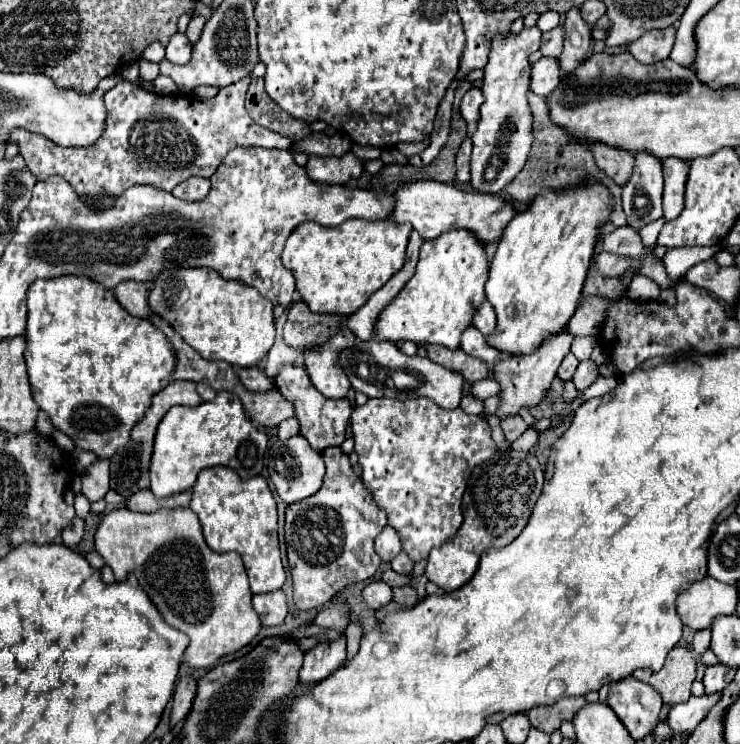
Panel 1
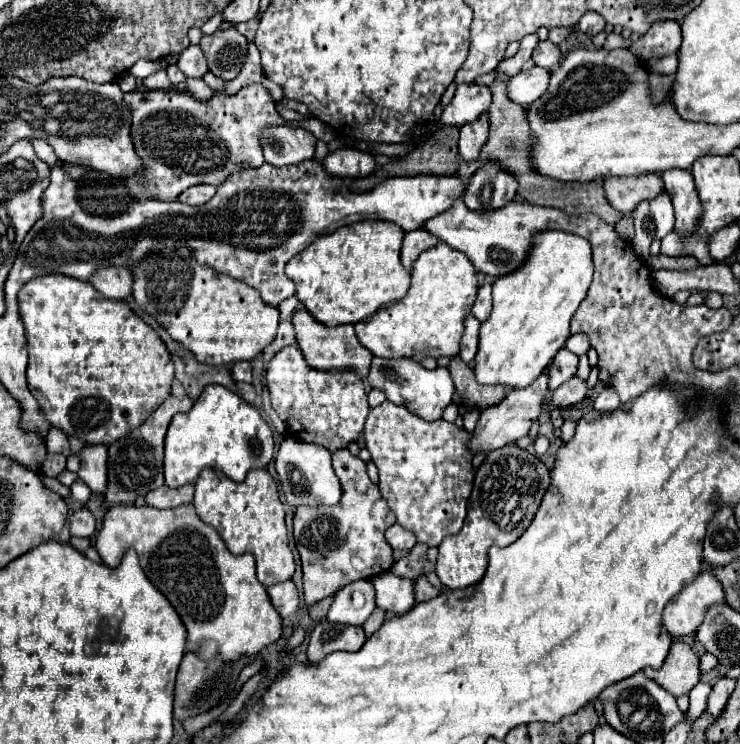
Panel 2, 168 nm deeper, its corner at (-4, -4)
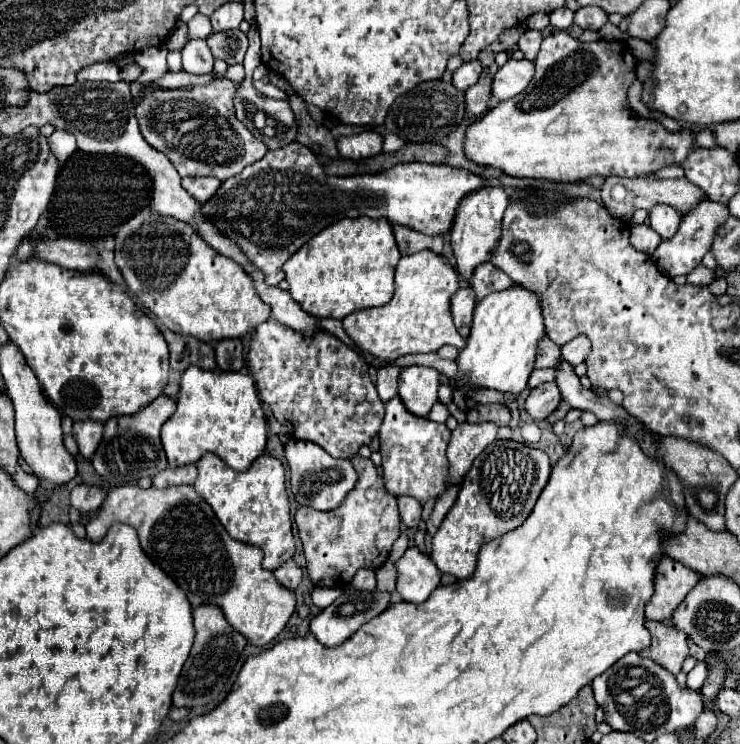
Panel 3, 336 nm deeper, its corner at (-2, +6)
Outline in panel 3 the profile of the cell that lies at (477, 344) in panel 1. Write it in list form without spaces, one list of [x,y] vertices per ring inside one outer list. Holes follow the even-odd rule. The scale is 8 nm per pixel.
[[[460,288],[452,298],[454,324],[464,340],[468,340],[468,336],[470,336],[474,306],[476,306],[476,298],[474,298],[474,292],[470,288]]]

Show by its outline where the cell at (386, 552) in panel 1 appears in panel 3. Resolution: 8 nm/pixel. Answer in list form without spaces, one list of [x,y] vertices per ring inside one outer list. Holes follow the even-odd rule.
[[[398,498],[398,512],[400,512],[400,520],[406,528],[418,528],[420,524],[420,512],[422,506],[418,506],[418,502],[414,502],[414,498]]]

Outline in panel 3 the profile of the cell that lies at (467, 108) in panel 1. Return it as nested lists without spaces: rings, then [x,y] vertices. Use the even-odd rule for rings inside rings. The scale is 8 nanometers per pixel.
[[[478,60],[466,62],[466,64],[462,64],[462,66],[456,70],[456,74],[454,74],[454,78],[452,78],[452,84],[456,86],[458,92],[466,92],[470,86],[474,86],[474,84],[480,80],[480,76],[482,76],[482,66],[480,66],[480,62],[478,62]]]

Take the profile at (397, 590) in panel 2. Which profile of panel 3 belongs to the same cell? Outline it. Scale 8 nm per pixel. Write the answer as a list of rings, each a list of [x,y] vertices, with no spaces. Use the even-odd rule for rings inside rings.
[[[408,548],[396,562],[396,592],[412,604],[424,602],[440,584],[440,570],[418,548]]]

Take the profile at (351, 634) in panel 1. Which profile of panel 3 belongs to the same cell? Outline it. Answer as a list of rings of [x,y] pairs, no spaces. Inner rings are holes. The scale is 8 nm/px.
[[[386,562],[380,570],[376,570],[376,590],[380,592],[394,592],[394,582],[396,582],[396,568],[392,562]]]

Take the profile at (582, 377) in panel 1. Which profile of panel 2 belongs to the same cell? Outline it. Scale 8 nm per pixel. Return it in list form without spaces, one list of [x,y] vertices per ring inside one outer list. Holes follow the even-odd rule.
[[[570,378],[568,382],[564,382],[560,388],[556,388],[548,400],[548,410],[564,410],[564,408],[570,408],[574,404],[578,404],[580,400],[586,398],[586,380],[580,380],[580,378]]]

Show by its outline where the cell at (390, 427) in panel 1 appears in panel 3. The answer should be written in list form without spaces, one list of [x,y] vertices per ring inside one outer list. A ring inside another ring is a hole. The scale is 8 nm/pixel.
[[[398,396],[388,400],[384,406],[386,414],[378,432],[380,452],[384,456],[382,458],[384,488],[392,496],[412,496],[422,506],[428,500],[438,500],[448,488],[450,474],[450,462],[446,458],[446,448],[450,442],[448,426],[410,414]]]

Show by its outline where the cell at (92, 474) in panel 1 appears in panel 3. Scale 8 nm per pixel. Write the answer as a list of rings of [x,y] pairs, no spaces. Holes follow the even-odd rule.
[[[78,422],[78,424],[74,424],[72,436],[74,436],[74,440],[80,448],[80,454],[86,460],[92,460],[96,448],[98,448],[98,442],[102,438],[102,424],[98,424],[98,422]]]

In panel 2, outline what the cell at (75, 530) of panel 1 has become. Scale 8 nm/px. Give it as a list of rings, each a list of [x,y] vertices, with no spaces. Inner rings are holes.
[[[86,506],[72,512],[72,516],[70,516],[70,532],[72,532],[72,536],[90,538],[94,534],[94,530],[96,530],[96,520],[94,520],[92,512]]]

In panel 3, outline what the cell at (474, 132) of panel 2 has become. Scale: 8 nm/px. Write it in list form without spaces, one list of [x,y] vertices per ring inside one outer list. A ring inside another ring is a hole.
[[[482,76],[478,80],[478,84],[474,84],[470,90],[466,90],[466,114],[470,118],[482,118],[488,110],[488,102],[490,102],[490,84],[492,80],[488,76]]]

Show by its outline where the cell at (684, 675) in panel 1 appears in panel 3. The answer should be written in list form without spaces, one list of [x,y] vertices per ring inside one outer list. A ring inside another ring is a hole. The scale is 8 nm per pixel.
[[[646,622],[646,628],[652,634],[652,646],[650,650],[644,650],[642,656],[652,658],[656,664],[666,668],[670,674],[678,674],[682,670],[684,660],[690,656],[688,648],[688,636],[666,624],[666,622]]]

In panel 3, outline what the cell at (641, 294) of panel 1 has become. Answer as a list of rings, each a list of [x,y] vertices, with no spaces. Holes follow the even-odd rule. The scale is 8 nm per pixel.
[[[696,266],[688,276],[686,276],[688,284],[696,284],[696,286],[708,286],[714,280],[714,270],[706,268],[706,266]]]

